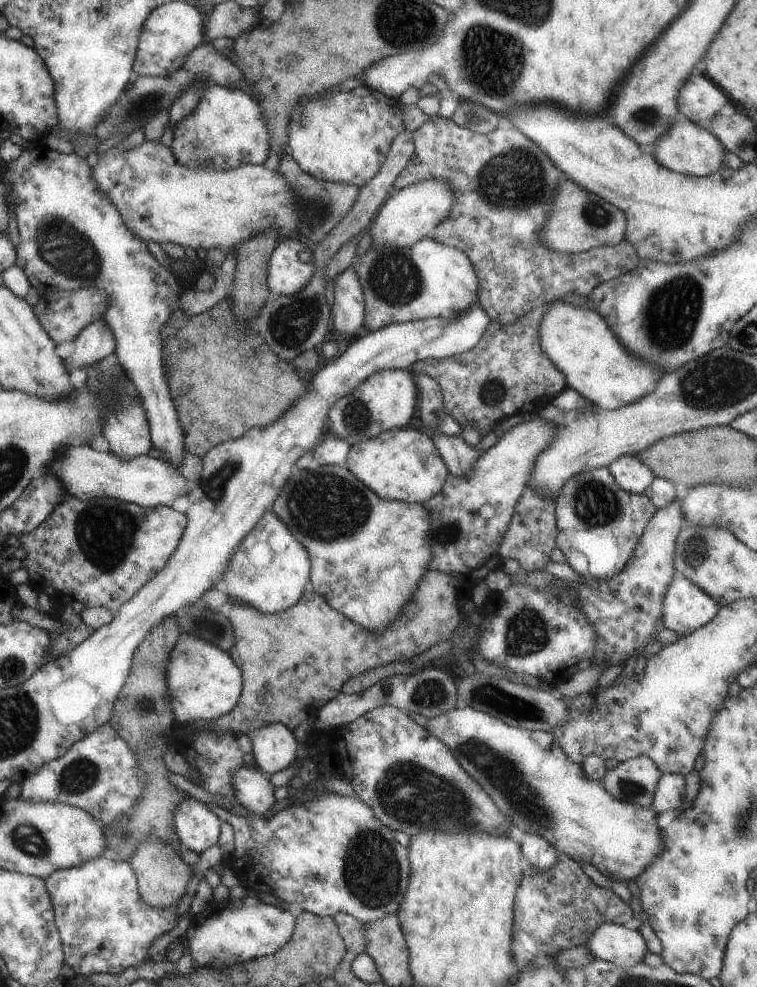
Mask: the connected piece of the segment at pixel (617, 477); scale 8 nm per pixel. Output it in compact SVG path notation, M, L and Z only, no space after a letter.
M636 455L619 456L607 469L616 484L629 493L642 494L657 477Z

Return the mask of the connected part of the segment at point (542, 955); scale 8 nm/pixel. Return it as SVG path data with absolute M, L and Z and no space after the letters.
M558 854L558 862L545 871L536 870L532 865L526 866L515 894L513 908L513 931L511 951L513 961L519 971L525 971L528 966L534 969L549 966L556 955L564 949L585 945L592 933L604 923L626 925L633 917L630 905L612 891L595 884L584 871L581 864L570 855Z

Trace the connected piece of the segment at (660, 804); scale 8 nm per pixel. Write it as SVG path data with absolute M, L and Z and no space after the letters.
M666 773L656 785L652 808L658 814L676 810L685 801L685 775Z

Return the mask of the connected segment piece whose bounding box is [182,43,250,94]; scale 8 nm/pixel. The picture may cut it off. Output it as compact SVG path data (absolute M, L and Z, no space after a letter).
M200 43L186 57L182 69L196 74L209 74L210 82L223 87L236 87L250 94L242 71L228 58L219 55L210 43Z

